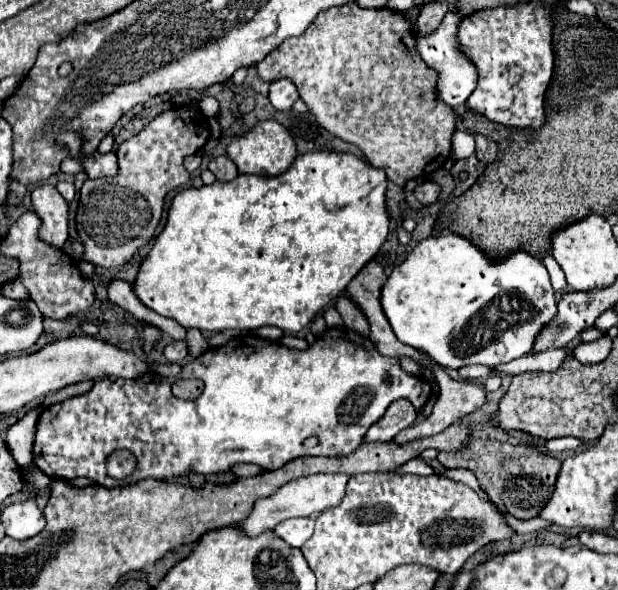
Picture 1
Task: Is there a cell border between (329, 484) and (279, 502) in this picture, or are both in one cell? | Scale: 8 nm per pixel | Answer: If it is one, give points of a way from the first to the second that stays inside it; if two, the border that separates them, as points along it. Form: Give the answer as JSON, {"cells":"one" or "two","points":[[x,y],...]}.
{"cells":"one","points":[[327,479]]}

